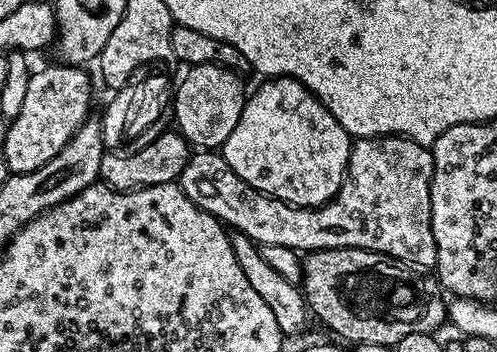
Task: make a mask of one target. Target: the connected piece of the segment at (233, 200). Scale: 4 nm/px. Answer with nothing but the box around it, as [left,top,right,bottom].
[179,134,437,268]

